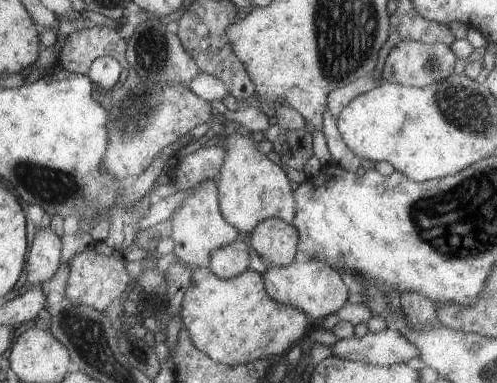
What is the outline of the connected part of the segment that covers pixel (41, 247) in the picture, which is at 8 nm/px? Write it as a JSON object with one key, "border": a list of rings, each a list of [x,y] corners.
{"border":[[[49,227],[38,229],[27,262],[28,282],[35,288],[52,280],[63,263],[62,239],[50,231]]]}

